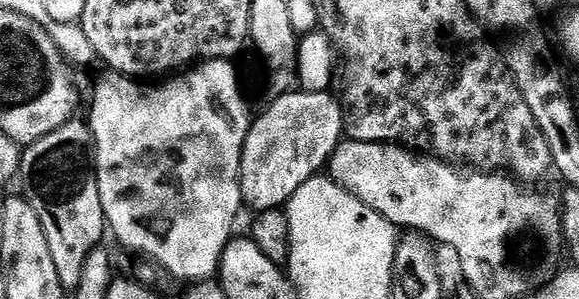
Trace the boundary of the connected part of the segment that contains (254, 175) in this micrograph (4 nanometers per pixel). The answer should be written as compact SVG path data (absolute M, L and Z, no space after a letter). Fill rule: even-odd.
M292 91L281 98L270 102L263 114L256 116L251 123L251 129L245 139L241 171L239 172L239 186L243 196L243 204L249 210L255 209L256 214L270 209L286 206L291 196L301 188L310 177L316 176L319 169L330 162L335 154L335 148L344 136L343 106L329 95L330 92L309 93L306 91Z

